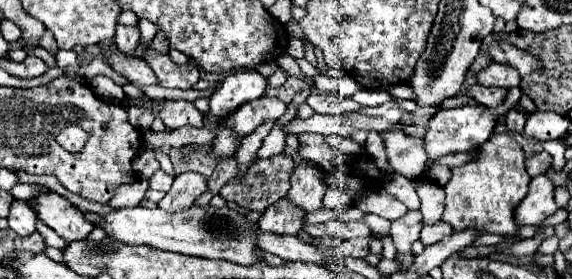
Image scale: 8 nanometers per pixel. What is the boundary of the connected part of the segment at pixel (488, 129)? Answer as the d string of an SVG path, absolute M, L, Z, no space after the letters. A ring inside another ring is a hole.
M521 88L507 90L507 98L497 108L481 108L481 106L467 104L467 106L439 110L433 116L433 120L429 122L429 130L425 134L425 150L427 150L429 162L433 162L445 154L451 154L451 152L473 152L473 150L477 150L493 134L495 124L499 122L499 116L501 114L505 116L509 110L513 110L517 106L521 94L523 94ZM501 108L503 108L503 112L501 112Z

